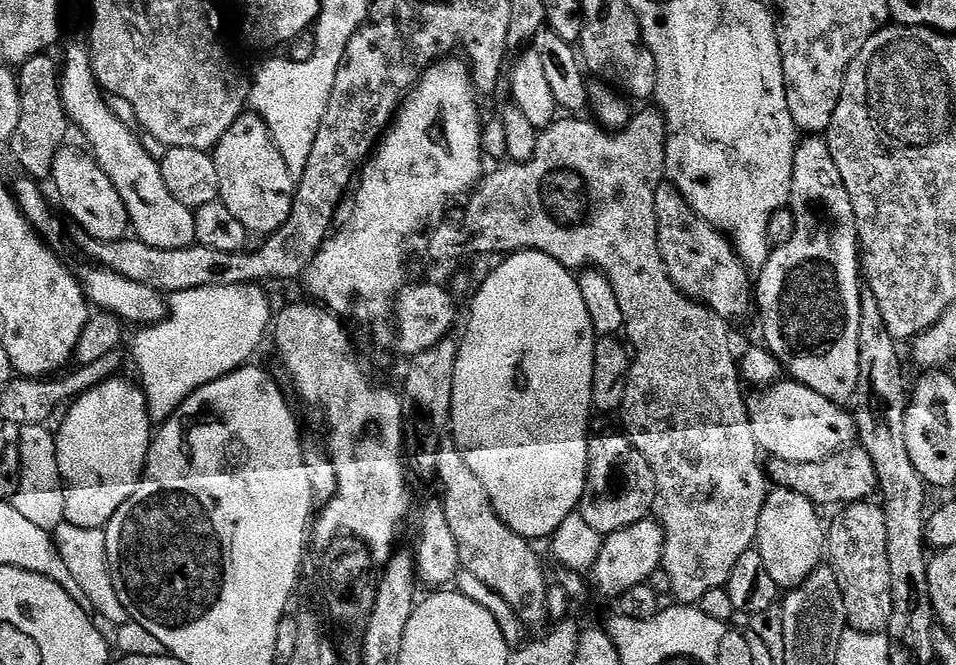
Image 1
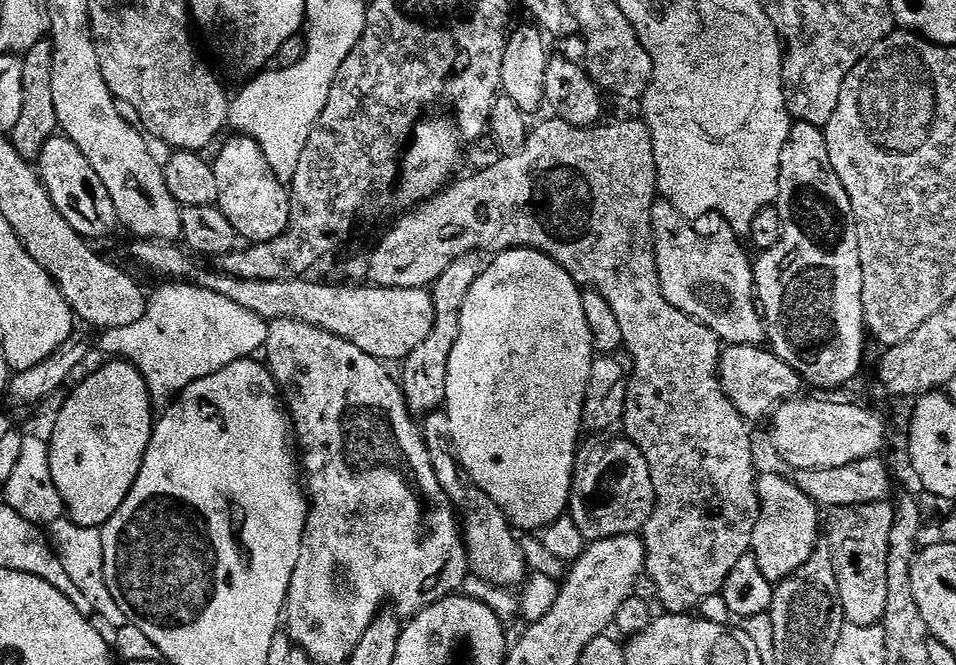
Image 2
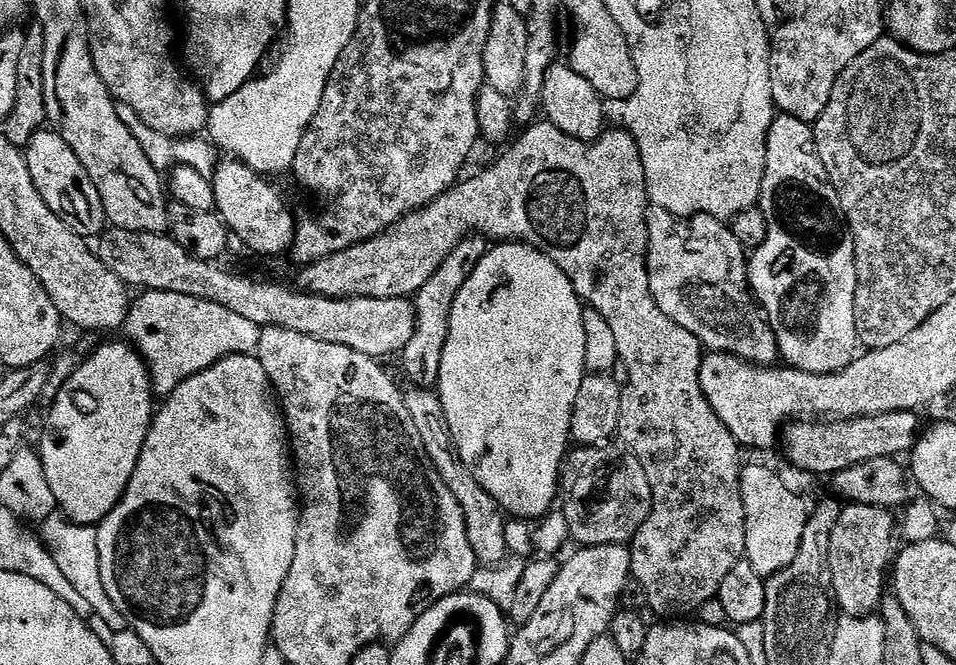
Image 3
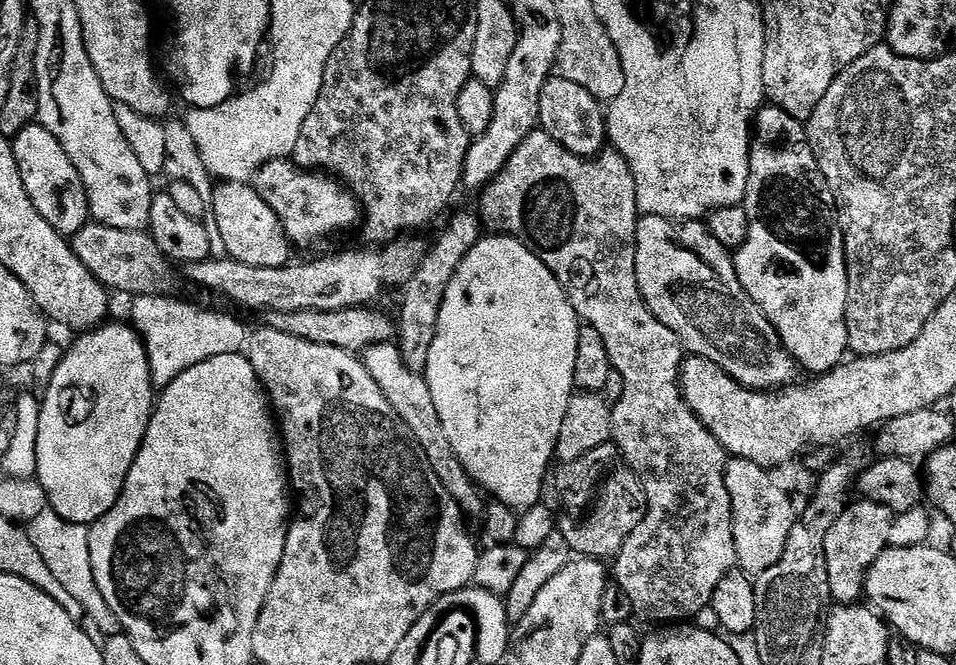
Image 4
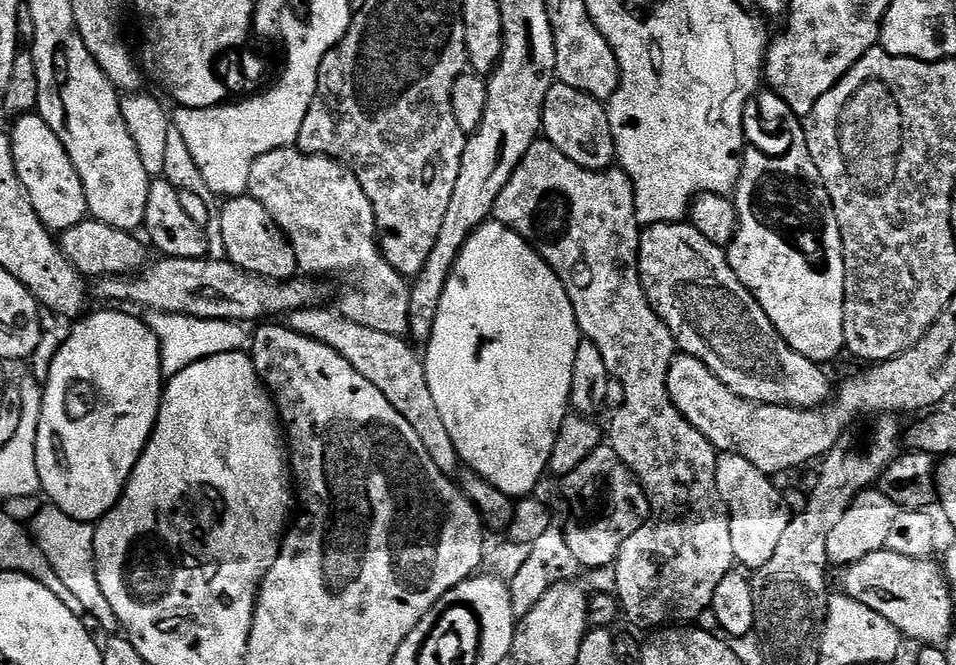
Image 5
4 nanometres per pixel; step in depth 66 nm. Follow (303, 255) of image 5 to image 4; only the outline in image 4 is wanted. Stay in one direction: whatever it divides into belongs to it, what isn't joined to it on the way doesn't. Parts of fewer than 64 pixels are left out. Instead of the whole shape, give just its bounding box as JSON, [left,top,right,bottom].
[254,159,362,248]

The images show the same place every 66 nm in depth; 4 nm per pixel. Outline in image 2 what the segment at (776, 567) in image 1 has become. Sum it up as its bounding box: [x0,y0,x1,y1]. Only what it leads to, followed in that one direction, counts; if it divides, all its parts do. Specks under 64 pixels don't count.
[750,472,822,582]

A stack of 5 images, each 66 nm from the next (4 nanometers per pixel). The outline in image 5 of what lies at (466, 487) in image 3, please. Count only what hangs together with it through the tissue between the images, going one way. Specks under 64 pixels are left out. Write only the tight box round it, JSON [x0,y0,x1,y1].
[286,306,458,473]

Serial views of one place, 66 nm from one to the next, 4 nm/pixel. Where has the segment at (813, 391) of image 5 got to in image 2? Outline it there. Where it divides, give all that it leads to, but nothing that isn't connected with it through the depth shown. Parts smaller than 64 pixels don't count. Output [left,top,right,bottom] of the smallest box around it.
[651,198,766,345]

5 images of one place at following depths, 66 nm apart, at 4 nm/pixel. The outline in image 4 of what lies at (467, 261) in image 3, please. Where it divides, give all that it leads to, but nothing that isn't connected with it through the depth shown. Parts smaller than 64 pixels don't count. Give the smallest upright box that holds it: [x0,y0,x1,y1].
[398,211,482,373]

